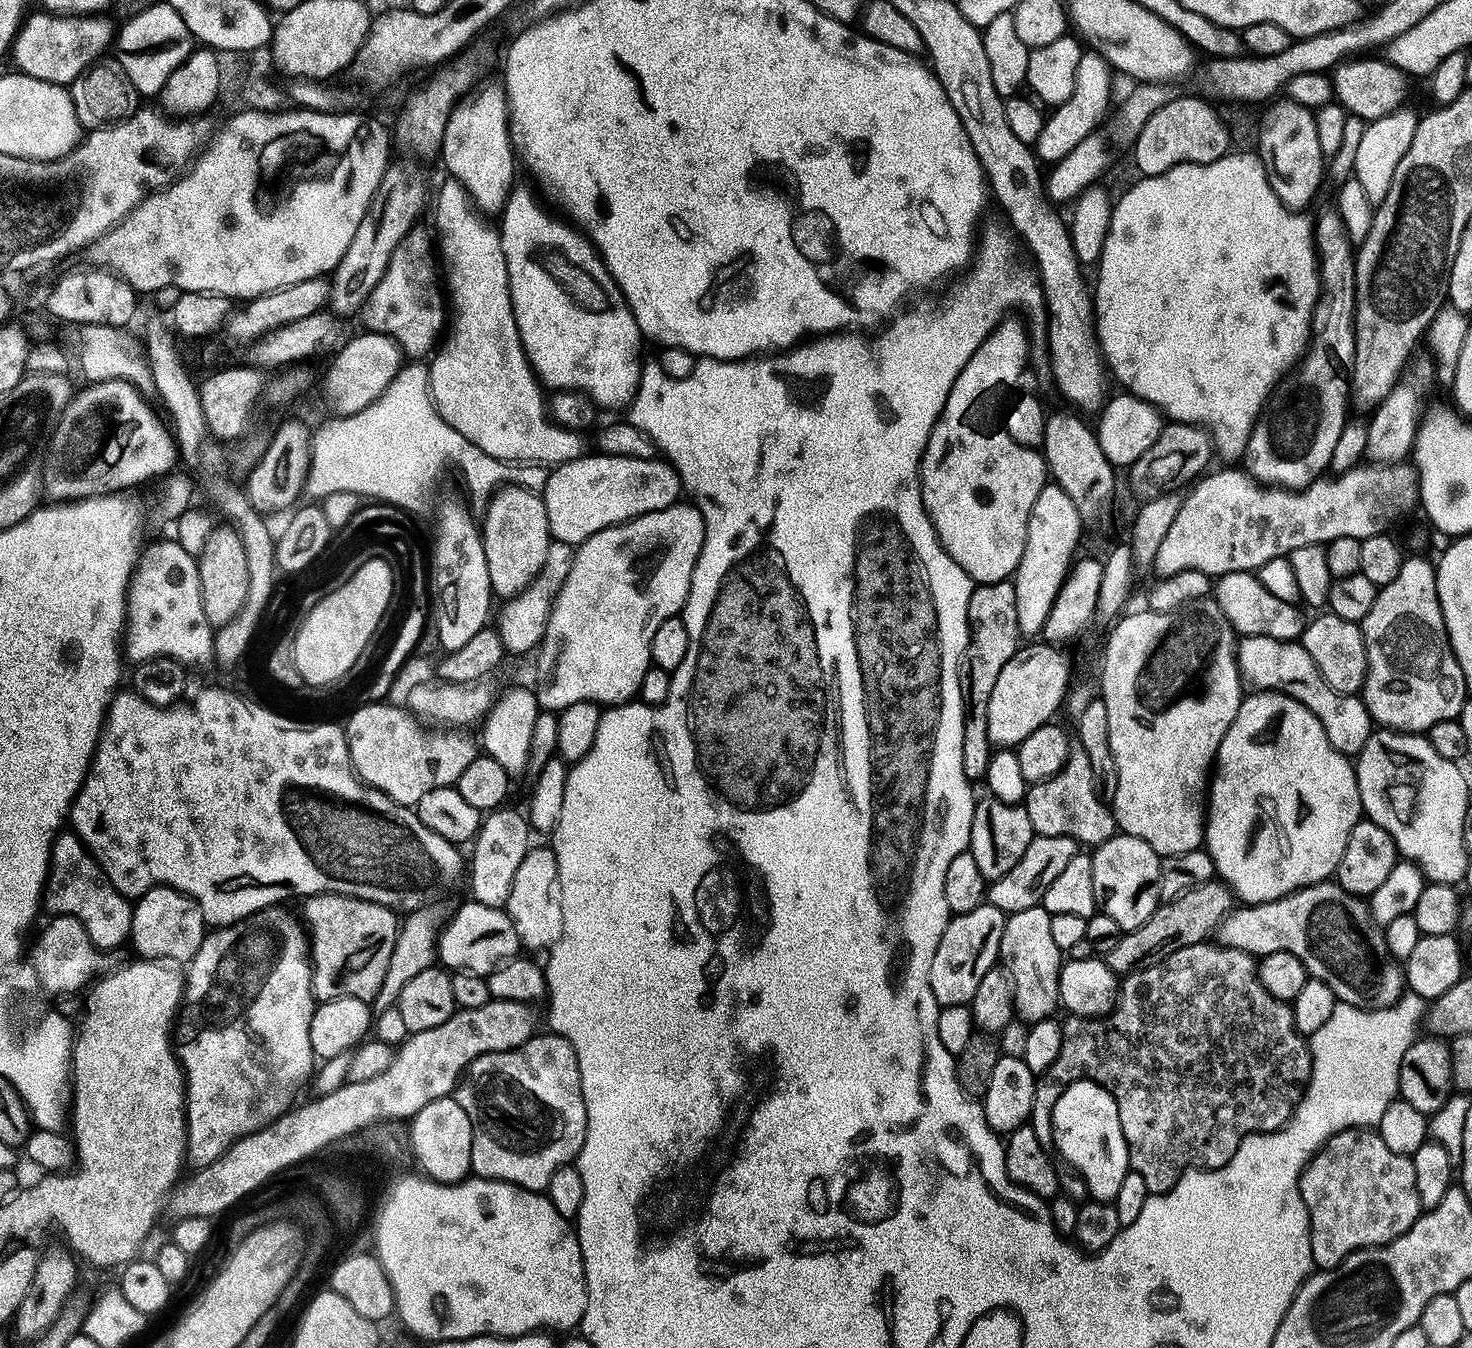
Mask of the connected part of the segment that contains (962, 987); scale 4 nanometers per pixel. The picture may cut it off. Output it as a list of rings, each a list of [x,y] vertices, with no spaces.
[[[987,902],[978,905],[977,908],[966,914],[952,916],[949,919],[946,930],[938,942],[938,950],[934,950],[934,962],[930,962],[930,990],[934,990],[937,1004],[941,1006],[949,1004],[971,1005],[975,991],[981,985],[982,978],[985,978],[988,971],[995,969],[1000,960],[1000,943],[1002,942],[1005,919],[1005,912]]]

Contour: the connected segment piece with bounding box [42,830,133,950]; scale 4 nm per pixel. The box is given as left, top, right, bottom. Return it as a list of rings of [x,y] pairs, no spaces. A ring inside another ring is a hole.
[[[70,830],[59,833],[52,843],[49,860],[49,876],[45,881],[42,897],[45,909],[51,915],[72,916],[82,922],[87,936],[96,948],[109,950],[129,939],[132,931],[131,901],[106,878],[100,864],[81,842],[79,836]]]

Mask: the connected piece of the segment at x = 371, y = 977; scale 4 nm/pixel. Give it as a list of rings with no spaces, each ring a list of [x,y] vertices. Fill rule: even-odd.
[[[332,892],[307,897],[303,904],[302,920],[310,933],[315,999],[323,1002],[353,996],[359,1000],[373,1001],[390,966],[398,933],[397,913],[369,900],[335,896]]]

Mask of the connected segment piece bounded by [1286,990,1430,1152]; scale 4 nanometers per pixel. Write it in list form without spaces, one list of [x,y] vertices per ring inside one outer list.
[[[1409,990],[1388,1008],[1355,1008],[1337,1002],[1330,1018],[1310,1038],[1312,1077],[1304,1089],[1300,1105],[1286,1125],[1288,1136],[1296,1136],[1300,1152],[1312,1152],[1312,1144],[1323,1144],[1347,1128],[1372,1128],[1379,1125],[1382,1110],[1386,1110],[1386,1106],[1397,1099],[1400,1091],[1402,1054],[1406,1054],[1412,1041],[1417,1039],[1416,1023],[1425,1019],[1429,1007],[1429,1001]]]

